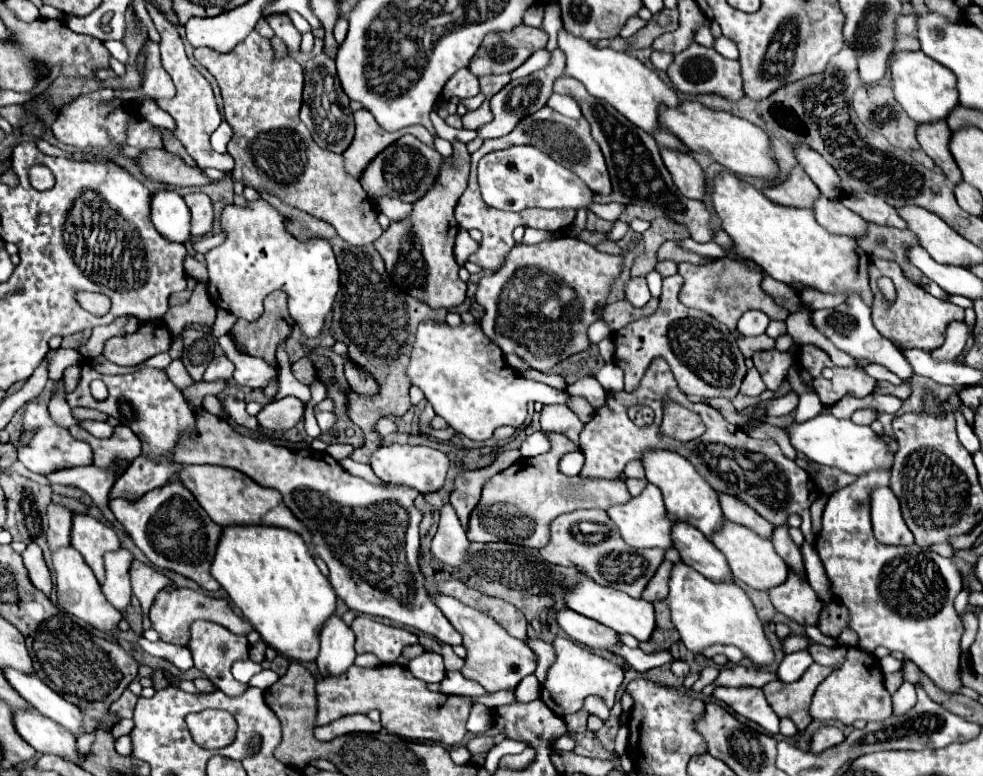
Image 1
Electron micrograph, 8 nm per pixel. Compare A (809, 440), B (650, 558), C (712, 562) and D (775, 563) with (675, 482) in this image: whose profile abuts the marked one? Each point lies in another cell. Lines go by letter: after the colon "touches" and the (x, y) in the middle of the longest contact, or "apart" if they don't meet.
A: apart
B: apart
C: touches (693, 527)
D: touches (719, 530)

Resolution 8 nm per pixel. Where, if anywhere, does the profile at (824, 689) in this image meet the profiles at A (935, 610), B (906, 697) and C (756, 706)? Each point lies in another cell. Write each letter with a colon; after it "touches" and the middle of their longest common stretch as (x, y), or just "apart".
A: touches (864, 649)
B: touches (891, 704)
C: apart

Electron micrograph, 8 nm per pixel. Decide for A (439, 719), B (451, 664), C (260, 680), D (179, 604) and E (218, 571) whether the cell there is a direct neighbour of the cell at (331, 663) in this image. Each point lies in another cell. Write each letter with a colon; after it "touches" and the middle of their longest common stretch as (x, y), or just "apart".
A: touches (341, 674)
B: apart
C: apart
D: apart
E: touches (320, 635)

